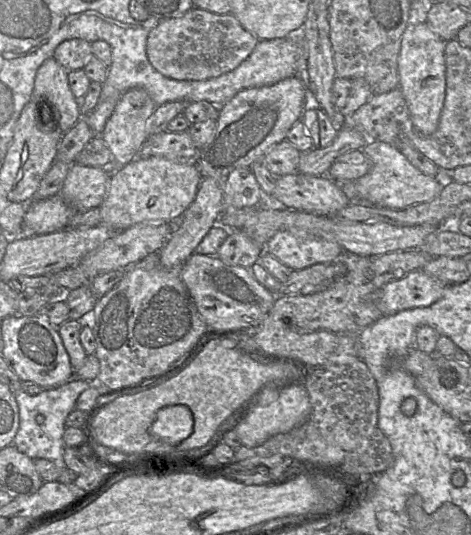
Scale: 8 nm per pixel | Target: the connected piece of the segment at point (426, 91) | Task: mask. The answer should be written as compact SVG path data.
M426 17L413 19L405 30L399 54L399 88L407 103L414 128L422 135L433 134L439 124L446 91L446 42L442 40L426 23Z

